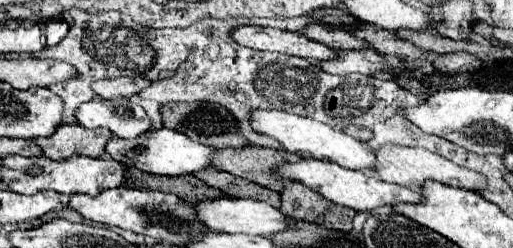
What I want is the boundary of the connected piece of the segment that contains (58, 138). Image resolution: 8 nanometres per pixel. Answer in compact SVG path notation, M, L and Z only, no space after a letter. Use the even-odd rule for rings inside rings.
M61 125L53 135L45 139L33 139L43 151L43 157L63 161L71 155L101 157L105 145L113 135L107 129L85 129L81 125Z

